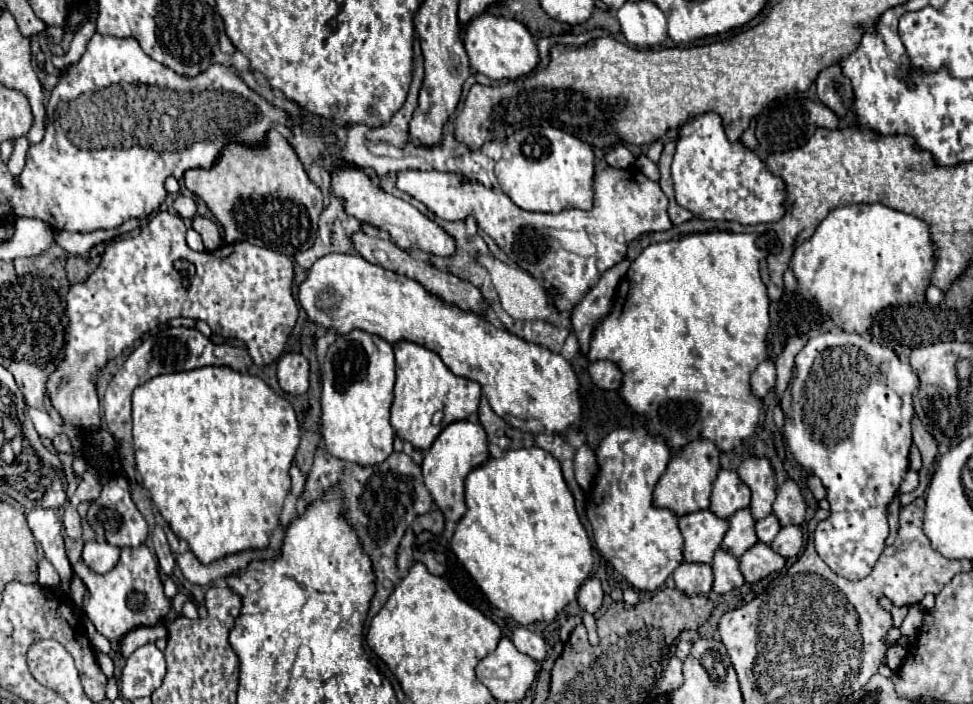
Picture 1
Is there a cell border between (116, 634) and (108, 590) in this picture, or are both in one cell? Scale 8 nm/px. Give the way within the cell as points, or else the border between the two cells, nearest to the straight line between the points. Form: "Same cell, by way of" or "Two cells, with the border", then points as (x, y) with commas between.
Same cell, by way of (119, 614)

